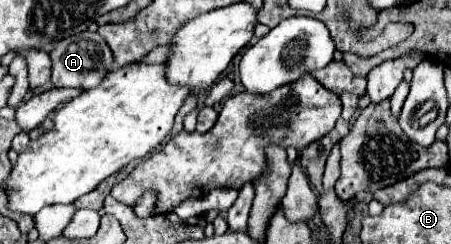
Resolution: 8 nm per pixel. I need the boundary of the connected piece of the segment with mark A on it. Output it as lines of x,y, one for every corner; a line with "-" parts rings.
89,30
79,32
77,36
69,36
69,40
61,40
53,44
49,56
53,62
51,82
55,84
55,88
81,88
81,90
95,88
103,82
105,74
115,66
113,52
107,46
107,42
97,32
89,32

